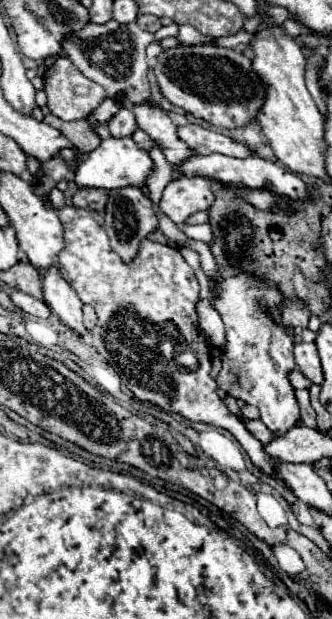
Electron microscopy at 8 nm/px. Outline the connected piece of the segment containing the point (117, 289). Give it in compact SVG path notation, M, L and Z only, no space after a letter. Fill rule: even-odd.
M63 207L55 209L55 213L65 229L65 249L57 259L59 273L79 299L97 311L99 321L91 329L93 345L117 371L133 397L169 413L179 413L189 421L201 421L229 431L263 473L277 477L261 441L257 441L245 425L227 411L217 395L217 383L209 375L211 345L199 329L195 313L199 283L179 251L143 239L135 259L125 263L111 249L105 229L93 219L89 209ZM185 351L191 351L197 357L195 367L181 365L179 355Z

